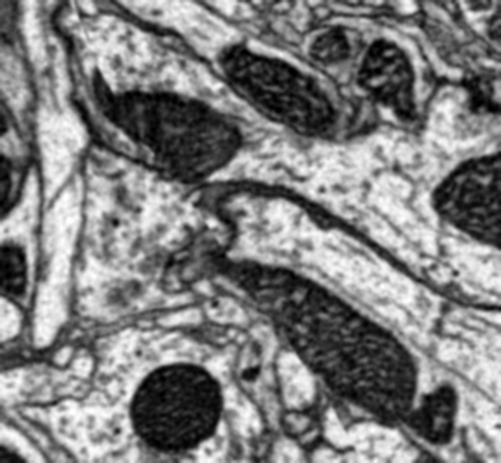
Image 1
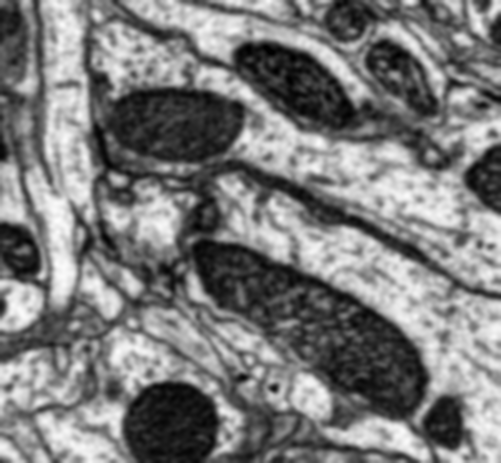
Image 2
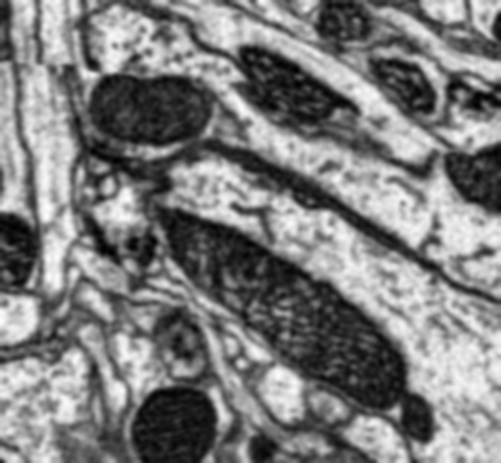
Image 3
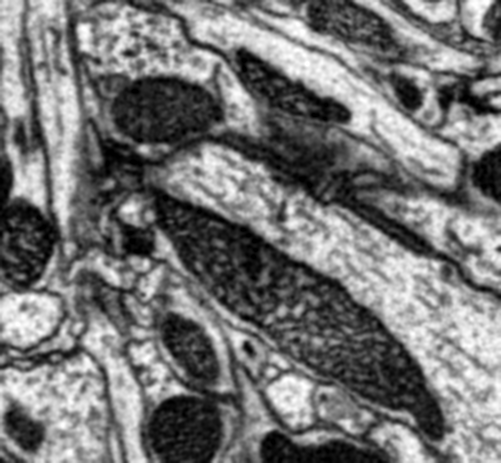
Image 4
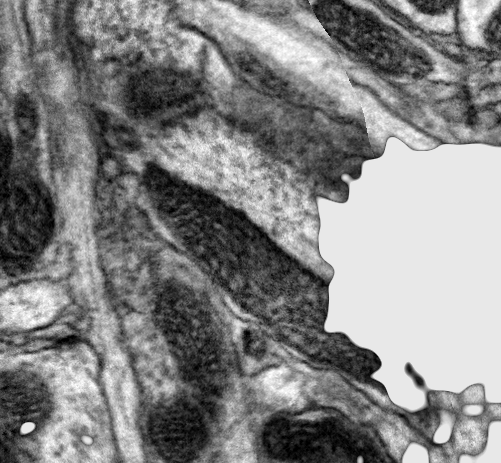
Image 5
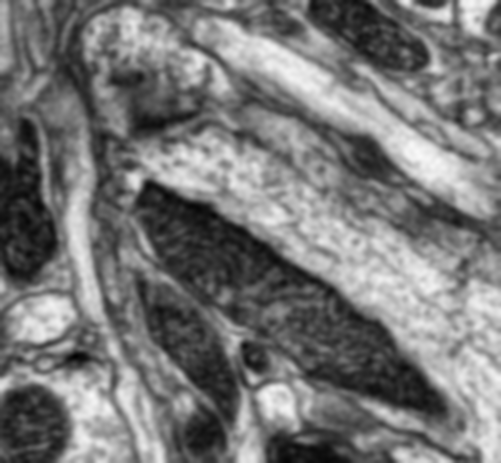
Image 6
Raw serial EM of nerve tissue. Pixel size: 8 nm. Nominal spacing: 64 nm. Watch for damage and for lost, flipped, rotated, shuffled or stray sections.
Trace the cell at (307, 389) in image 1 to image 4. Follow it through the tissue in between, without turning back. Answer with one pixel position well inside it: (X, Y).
(289, 397)

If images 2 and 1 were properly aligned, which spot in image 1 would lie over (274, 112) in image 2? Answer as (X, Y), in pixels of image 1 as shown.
(270, 126)

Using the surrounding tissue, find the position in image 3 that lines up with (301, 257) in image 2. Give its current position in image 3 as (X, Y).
(280, 245)

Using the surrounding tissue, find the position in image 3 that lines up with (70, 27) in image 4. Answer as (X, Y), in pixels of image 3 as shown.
(83, 30)

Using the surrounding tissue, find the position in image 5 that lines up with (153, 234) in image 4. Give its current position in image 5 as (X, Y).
(158, 218)

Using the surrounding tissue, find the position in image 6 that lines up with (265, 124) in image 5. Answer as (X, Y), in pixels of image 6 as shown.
(280, 141)

